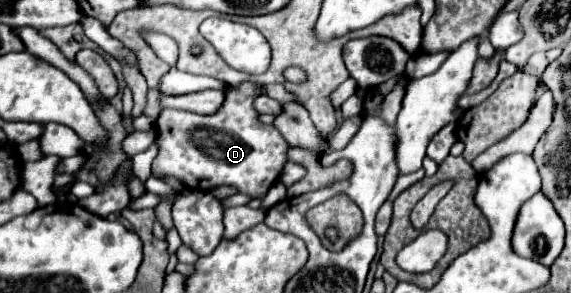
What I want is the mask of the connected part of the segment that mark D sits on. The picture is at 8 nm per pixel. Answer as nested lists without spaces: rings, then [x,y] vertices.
[[[255,83],[238,85],[234,89],[226,89],[226,101],[214,115],[198,115],[190,111],[178,111],[178,109],[162,109],[160,117],[156,121],[158,129],[158,155],[152,163],[152,175],[156,179],[174,177],[182,185],[190,189],[206,189],[212,191],[222,185],[232,185],[240,193],[260,199],[266,195],[266,191],[278,181],[278,175],[286,163],[286,151],[288,143],[272,125],[262,125],[258,121],[258,113],[252,107],[254,97],[262,93],[262,88]]]

